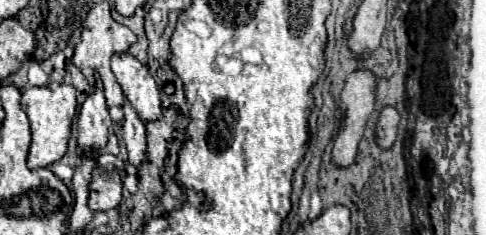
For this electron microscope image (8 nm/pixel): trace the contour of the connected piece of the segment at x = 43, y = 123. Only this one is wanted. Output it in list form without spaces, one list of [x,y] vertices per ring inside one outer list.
[[[67,84],[57,86],[39,86],[39,88],[27,88],[21,98],[21,108],[25,110],[29,122],[31,122],[31,148],[27,156],[27,166],[31,170],[45,168],[59,160],[67,152],[67,142],[71,136],[71,122],[77,114],[77,100],[75,100],[75,88]]]

